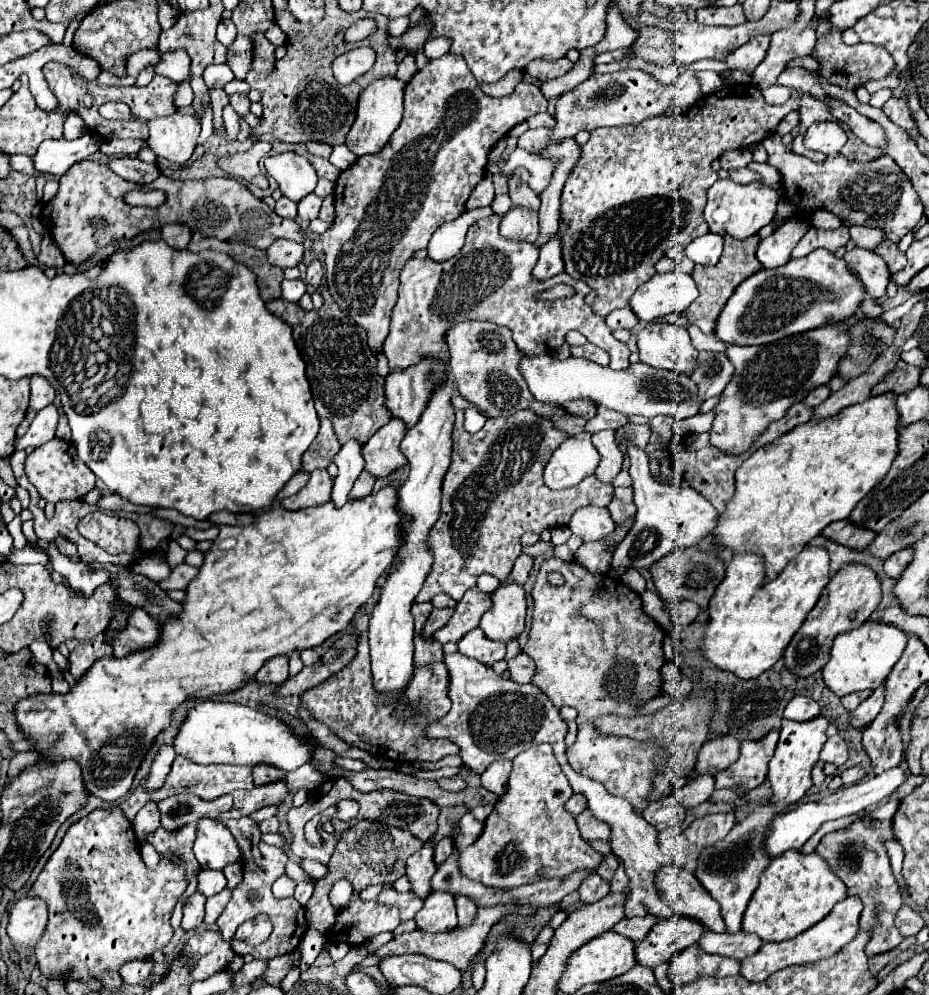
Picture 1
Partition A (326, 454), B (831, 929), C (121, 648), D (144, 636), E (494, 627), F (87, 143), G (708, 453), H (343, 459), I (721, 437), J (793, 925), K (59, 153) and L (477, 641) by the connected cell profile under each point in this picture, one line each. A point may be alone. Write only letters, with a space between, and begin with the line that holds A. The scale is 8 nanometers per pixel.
A
B
C D
E
F K
G
H
I
J
L

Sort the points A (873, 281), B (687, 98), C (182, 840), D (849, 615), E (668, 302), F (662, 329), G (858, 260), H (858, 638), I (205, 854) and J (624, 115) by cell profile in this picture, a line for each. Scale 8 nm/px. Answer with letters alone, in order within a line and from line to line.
A G
B J
C
D
E
F
H
I

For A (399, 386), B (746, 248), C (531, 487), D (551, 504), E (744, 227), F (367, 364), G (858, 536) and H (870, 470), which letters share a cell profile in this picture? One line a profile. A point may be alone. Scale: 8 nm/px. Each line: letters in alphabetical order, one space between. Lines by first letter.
A
B
C D
E
F
G
H

